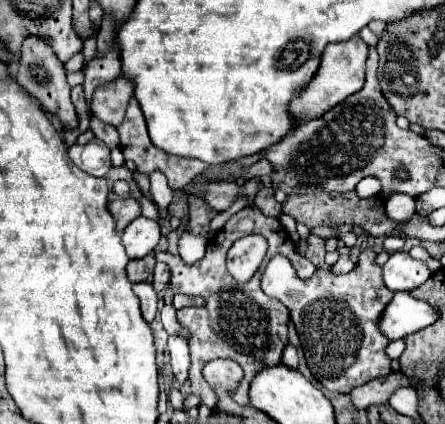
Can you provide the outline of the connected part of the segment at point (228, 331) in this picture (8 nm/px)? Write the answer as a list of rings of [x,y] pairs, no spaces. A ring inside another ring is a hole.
[[[255,204],[243,208],[239,214],[235,214],[223,226],[223,230],[219,230],[217,234],[219,236],[207,246],[207,254],[203,256],[203,260],[199,260],[193,266],[183,264],[181,256],[175,256],[175,254],[169,254],[169,252],[161,252],[161,256],[155,256],[155,258],[169,266],[171,276],[173,276],[173,280],[169,284],[171,284],[173,292],[183,292],[183,294],[203,296],[205,298],[205,306],[199,306],[199,308],[193,306],[193,308],[177,310],[179,324],[189,332],[191,368],[189,368],[189,378],[187,380],[191,384],[191,394],[199,396],[205,406],[213,408],[217,404],[217,396],[207,386],[207,382],[203,380],[201,370],[203,370],[205,362],[209,362],[213,358],[231,358],[237,364],[241,364],[241,368],[245,372],[241,384],[237,386],[237,390],[233,390],[233,400],[237,404],[245,406],[245,404],[249,404],[247,402],[249,382],[257,374],[259,364],[279,364],[281,362],[281,348],[285,346],[285,340],[287,340],[289,312],[287,312],[285,304],[281,304],[277,298],[269,298],[261,290],[261,270],[247,284],[237,284],[231,278],[231,274],[225,268],[225,258],[227,258],[229,246],[241,236],[261,234],[269,242],[267,256],[275,256],[277,252],[287,256],[293,262],[293,266],[295,266],[295,270],[301,278],[309,278],[317,268],[311,260],[297,254],[295,244],[291,242],[285,228],[275,218],[267,218]]]

